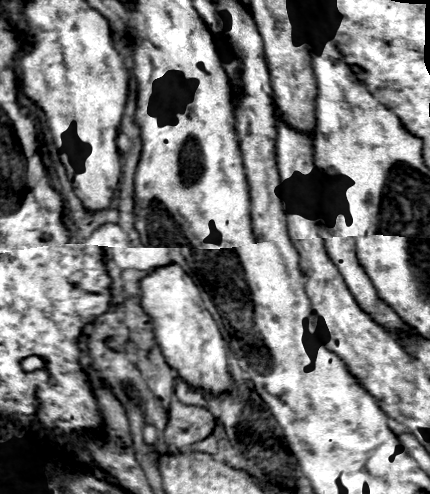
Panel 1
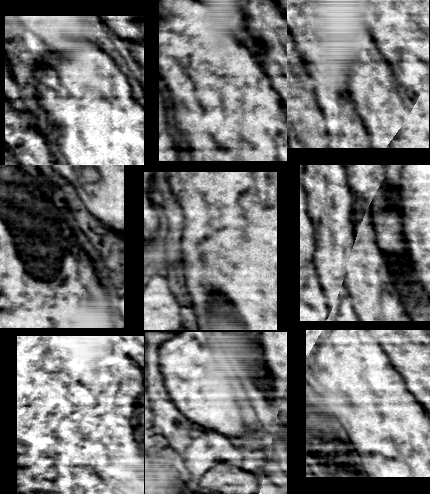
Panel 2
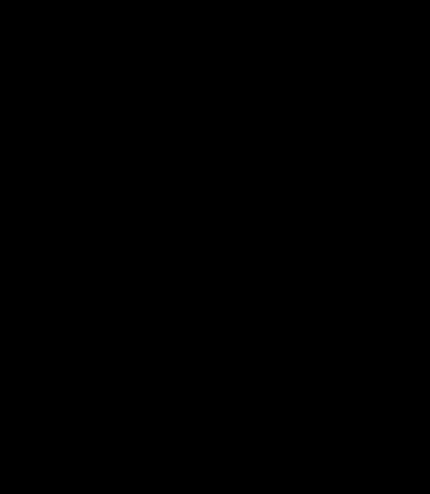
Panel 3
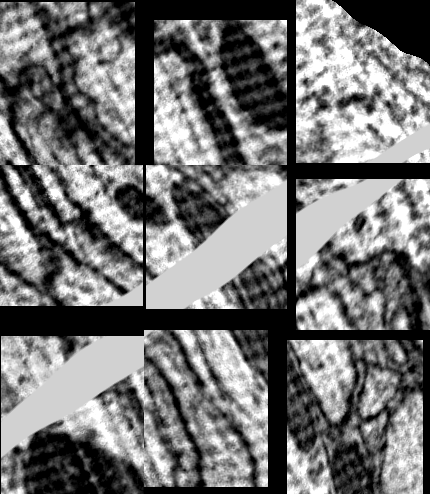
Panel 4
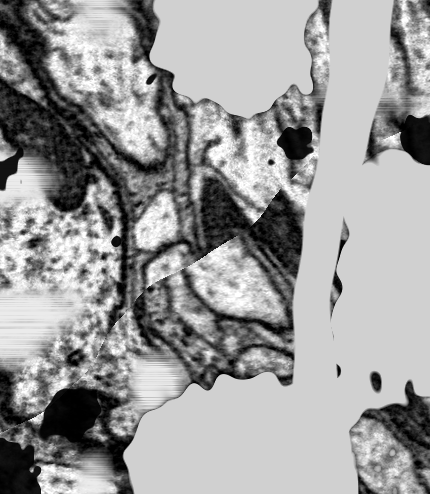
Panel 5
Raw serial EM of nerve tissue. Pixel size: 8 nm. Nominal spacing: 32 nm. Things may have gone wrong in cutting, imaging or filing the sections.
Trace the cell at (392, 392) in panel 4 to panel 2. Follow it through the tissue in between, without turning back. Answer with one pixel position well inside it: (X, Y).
(226, 480)

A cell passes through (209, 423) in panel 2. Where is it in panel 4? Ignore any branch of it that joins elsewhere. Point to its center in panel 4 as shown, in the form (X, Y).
(326, 363)

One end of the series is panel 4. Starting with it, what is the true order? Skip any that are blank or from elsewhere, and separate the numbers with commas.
4, 1, 5, 2

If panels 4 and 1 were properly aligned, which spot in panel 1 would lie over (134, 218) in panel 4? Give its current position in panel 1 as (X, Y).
(206, 169)

